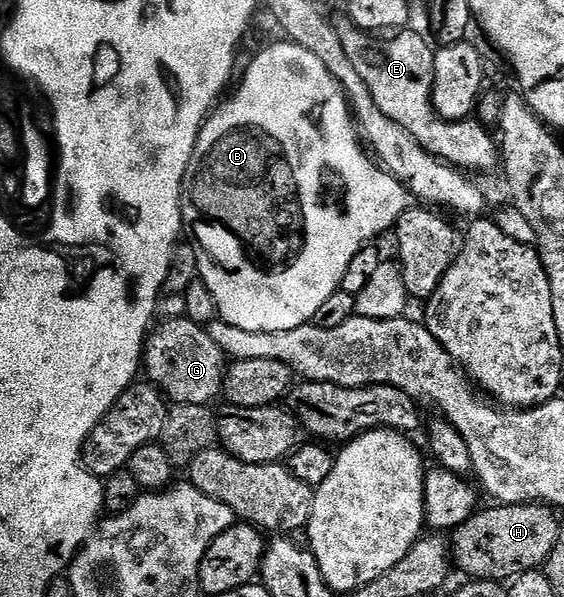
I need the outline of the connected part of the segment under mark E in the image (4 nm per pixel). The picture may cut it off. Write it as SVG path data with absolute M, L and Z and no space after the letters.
M347 18L336 20L334 25L346 50L346 57L350 58L350 66L354 66L358 77L366 82L366 90L370 90L370 98L374 98L378 110L402 126L402 130L406 130L406 134L410 134L418 146L445 164L469 173L492 172L501 167L502 153L497 137L493 133L491 136L479 119L451 121L437 116L432 105L436 54L421 33L400 30L395 34L373 34L357 28Z

